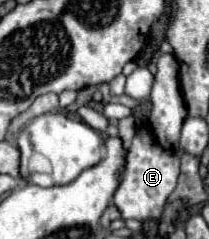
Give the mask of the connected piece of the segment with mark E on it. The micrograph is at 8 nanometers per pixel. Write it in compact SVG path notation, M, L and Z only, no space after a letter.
M141 125L139 131L135 133L121 185L113 197L113 205L121 211L123 219L139 219L139 221L161 219L163 203L167 203L167 197L177 187L179 165L181 165L177 155L173 155L171 151L165 151L161 145L157 145L157 141L149 133L151 131L147 125Z

